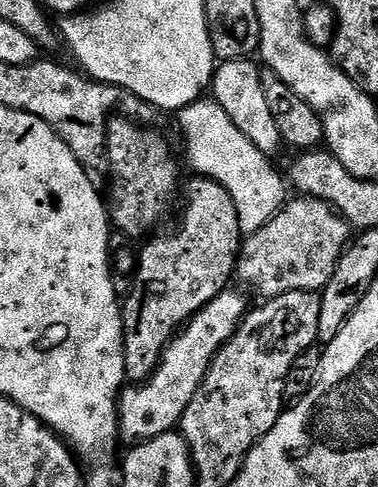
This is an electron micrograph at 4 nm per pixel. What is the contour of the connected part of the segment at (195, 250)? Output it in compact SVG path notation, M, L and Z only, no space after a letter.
M193 178L188 184L189 181L183 188L185 213L181 216L181 225L170 236L154 235L148 241L150 244L145 249L140 249L137 271L131 280L133 289L130 290L129 297L124 297L123 300L121 321L125 378L134 385L144 384L152 378L153 371L159 366L161 356L173 337L192 320L196 312L203 310L203 306L211 302L211 298L230 287L237 271L237 254L241 251L243 233L239 226L239 214L235 211L235 202L231 202L231 194L227 194L227 190L223 190L223 186L219 186L219 182L214 180Z

